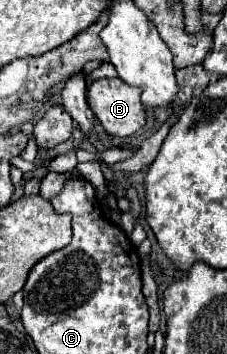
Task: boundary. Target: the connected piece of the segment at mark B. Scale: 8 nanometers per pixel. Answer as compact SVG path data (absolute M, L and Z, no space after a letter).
M97 79L87 87L87 101L109 135L129 137L145 125L139 89L117 79Z

